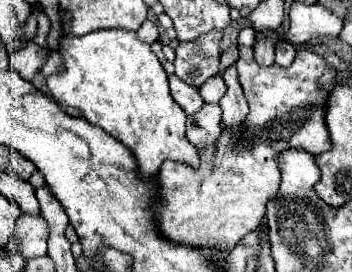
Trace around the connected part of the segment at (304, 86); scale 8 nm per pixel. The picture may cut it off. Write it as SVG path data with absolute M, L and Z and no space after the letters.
M239 45L239 58L235 65L238 71L238 79L243 87L244 96L250 106L250 118L246 122L246 128L252 128L250 140L246 138L246 144L230 144L230 134L222 134L222 152L218 152L218 160L214 164L200 164L200 170L194 170L184 164L164 162L158 172L158 196L154 202L156 212L156 224L162 232L162 236L168 242L174 244L186 244L190 248L202 248L206 252L210 250L222 250L230 252L238 240L242 240L248 232L256 230L262 224L262 218L266 214L266 202L276 196L278 184L280 184L280 172L276 156L286 148L304 148L312 154L322 154L330 148L326 124L324 124L324 112L326 112L326 98L328 88L334 80L334 68L328 66L318 54L300 48L292 66L280 68L270 66L264 68L258 65L254 58L254 50L248 46Z

